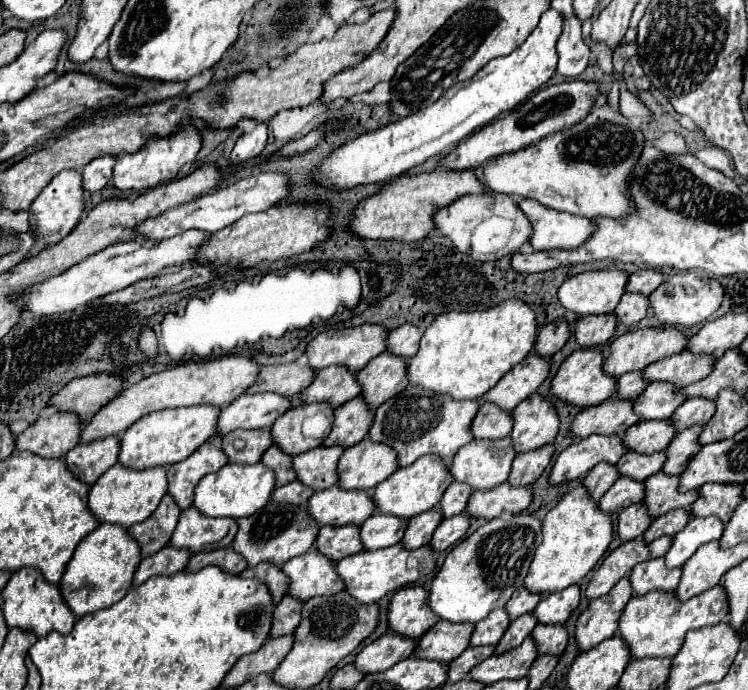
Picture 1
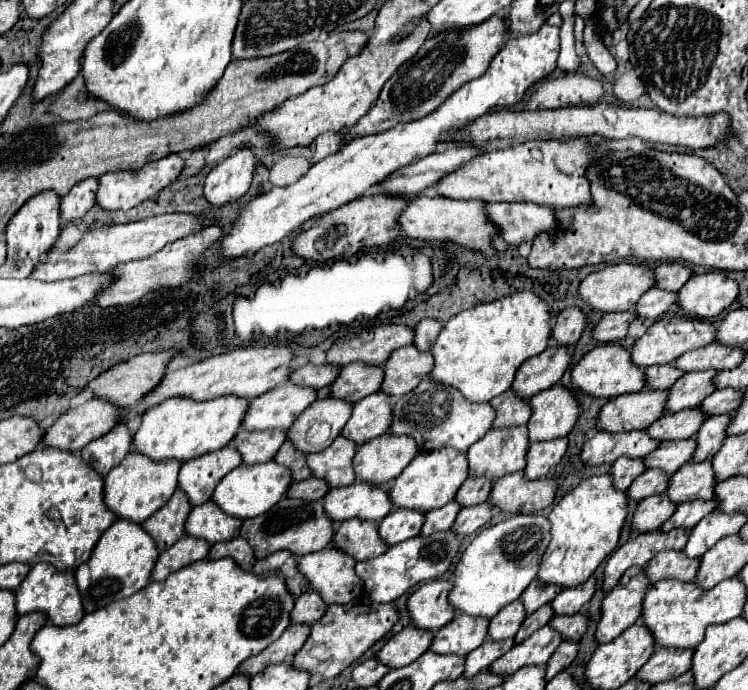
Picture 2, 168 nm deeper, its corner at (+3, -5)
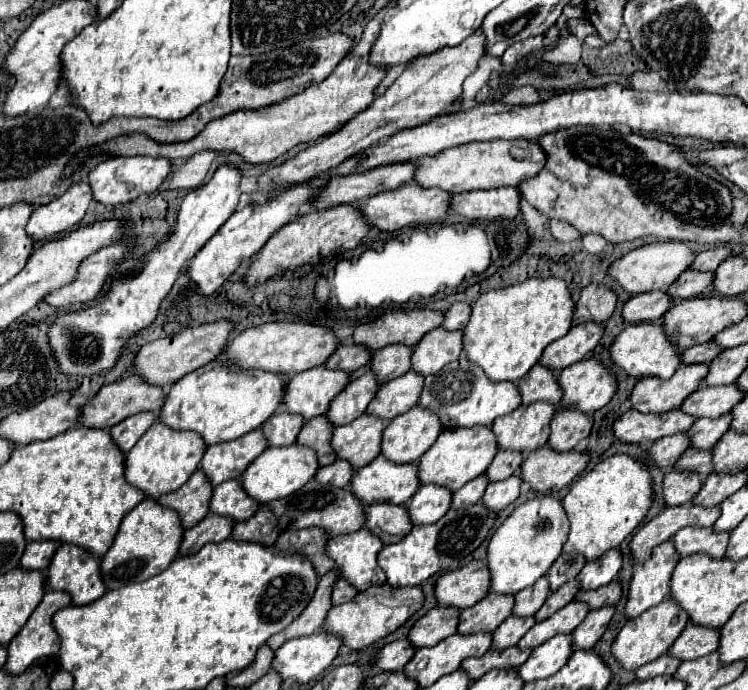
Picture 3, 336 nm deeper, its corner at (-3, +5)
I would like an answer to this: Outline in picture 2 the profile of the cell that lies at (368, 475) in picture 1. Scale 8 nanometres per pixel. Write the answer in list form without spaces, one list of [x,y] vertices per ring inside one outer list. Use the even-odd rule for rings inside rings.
[[[382,434],[364,442],[354,458],[356,476],[368,484],[386,486],[394,480],[418,454],[414,438]]]

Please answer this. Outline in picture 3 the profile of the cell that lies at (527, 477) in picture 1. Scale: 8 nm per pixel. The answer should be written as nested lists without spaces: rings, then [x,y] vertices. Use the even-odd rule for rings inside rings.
[[[576,408],[560,410],[550,422],[548,446],[556,452],[570,452],[580,440],[584,440],[590,434],[590,428],[592,416],[582,414]]]

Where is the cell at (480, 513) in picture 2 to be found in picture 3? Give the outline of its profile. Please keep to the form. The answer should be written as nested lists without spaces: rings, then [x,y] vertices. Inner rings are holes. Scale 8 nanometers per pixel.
[[[518,472],[514,476],[510,476],[508,480],[502,480],[502,482],[492,482],[488,484],[484,496],[480,498],[480,504],[486,506],[488,510],[492,512],[498,512],[498,510],[504,510],[508,504],[512,504],[518,494],[520,494],[520,478],[518,478]]]

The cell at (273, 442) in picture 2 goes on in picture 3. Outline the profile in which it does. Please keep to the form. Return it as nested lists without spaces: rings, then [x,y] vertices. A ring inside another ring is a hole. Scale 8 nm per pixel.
[[[278,410],[260,426],[260,430],[264,432],[264,436],[268,440],[268,448],[290,446],[296,442],[296,436],[298,436],[302,424],[304,424],[304,418]]]

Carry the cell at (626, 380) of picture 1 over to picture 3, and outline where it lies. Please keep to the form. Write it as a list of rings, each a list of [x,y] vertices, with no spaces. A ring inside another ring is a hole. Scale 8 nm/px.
[[[704,342],[704,344],[692,346],[688,350],[682,350],[680,360],[682,360],[682,364],[708,364],[708,360],[712,360],[718,352],[720,352],[720,348],[716,348],[716,344]]]

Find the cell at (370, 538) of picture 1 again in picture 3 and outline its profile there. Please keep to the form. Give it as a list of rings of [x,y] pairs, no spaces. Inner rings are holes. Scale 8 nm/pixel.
[[[418,488],[416,494],[410,498],[410,502],[406,504],[412,524],[432,524],[440,520],[448,512],[450,498],[452,498],[452,492],[444,492],[444,488]]]

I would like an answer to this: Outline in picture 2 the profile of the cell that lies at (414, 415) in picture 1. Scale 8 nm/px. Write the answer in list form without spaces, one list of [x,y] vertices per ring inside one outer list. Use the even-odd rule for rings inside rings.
[[[424,378],[412,392],[394,398],[394,422],[390,434],[406,434],[418,442],[422,452],[452,446],[458,452],[466,452],[474,442],[478,442],[494,422],[494,408],[490,404],[476,404],[462,398],[460,390],[434,382],[434,378]]]

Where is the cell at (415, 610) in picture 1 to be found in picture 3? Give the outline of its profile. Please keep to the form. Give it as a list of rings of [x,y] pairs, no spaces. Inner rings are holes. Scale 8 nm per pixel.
[[[470,562],[458,570],[442,572],[434,584],[440,606],[464,610],[488,594],[488,570],[482,562]]]

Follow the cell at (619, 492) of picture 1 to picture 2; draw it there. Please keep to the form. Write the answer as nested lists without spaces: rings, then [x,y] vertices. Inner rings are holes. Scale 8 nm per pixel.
[[[650,468],[646,470],[642,476],[638,476],[634,480],[634,484],[628,488],[628,496],[634,500],[642,500],[646,496],[654,496],[654,494],[662,494],[666,492],[666,482],[670,482],[670,474],[658,470],[658,468]]]

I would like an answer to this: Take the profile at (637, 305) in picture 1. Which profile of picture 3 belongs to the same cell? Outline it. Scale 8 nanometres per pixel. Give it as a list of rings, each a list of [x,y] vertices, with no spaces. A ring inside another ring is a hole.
[[[686,270],[680,274],[680,278],[676,282],[672,282],[666,290],[666,294],[670,298],[694,298],[700,296],[702,292],[706,292],[712,284],[712,272],[694,272],[694,270]]]

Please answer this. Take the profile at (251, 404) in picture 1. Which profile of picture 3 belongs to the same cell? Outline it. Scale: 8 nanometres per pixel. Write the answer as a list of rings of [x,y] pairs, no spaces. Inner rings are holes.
[[[322,366],[310,368],[286,380],[282,408],[290,414],[298,414],[304,420],[322,416],[332,400],[348,384],[348,374],[340,370],[328,370]]]

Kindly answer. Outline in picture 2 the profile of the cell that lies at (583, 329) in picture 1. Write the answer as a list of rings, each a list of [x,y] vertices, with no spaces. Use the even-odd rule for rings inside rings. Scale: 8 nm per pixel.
[[[628,310],[624,314],[604,314],[600,324],[594,328],[594,338],[598,342],[620,342],[636,318],[638,314],[634,314],[634,310]]]

